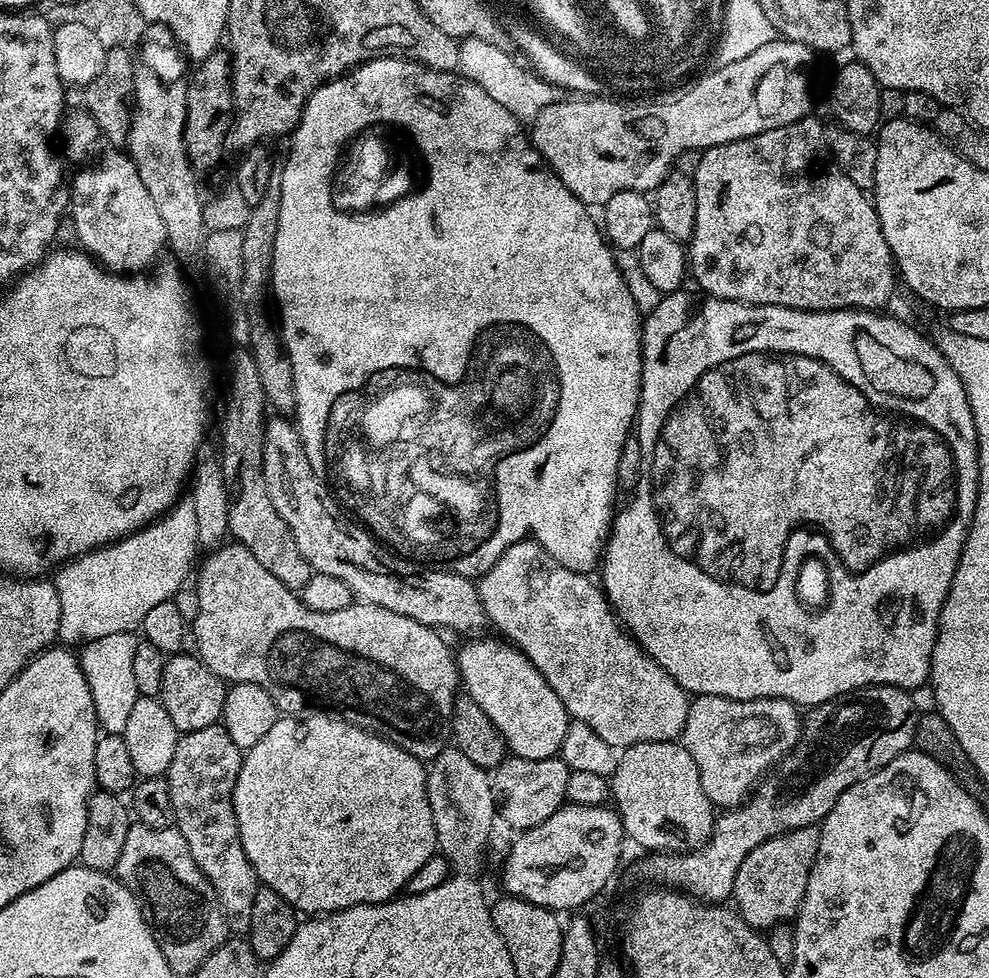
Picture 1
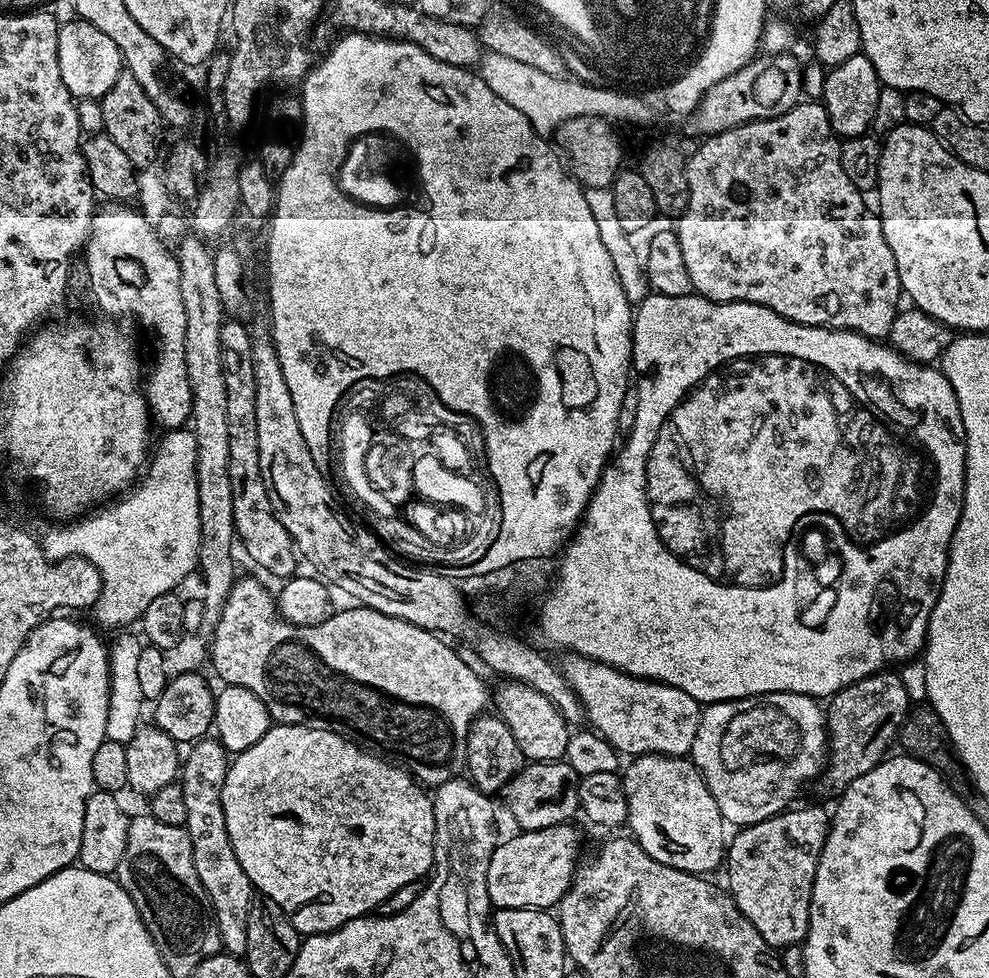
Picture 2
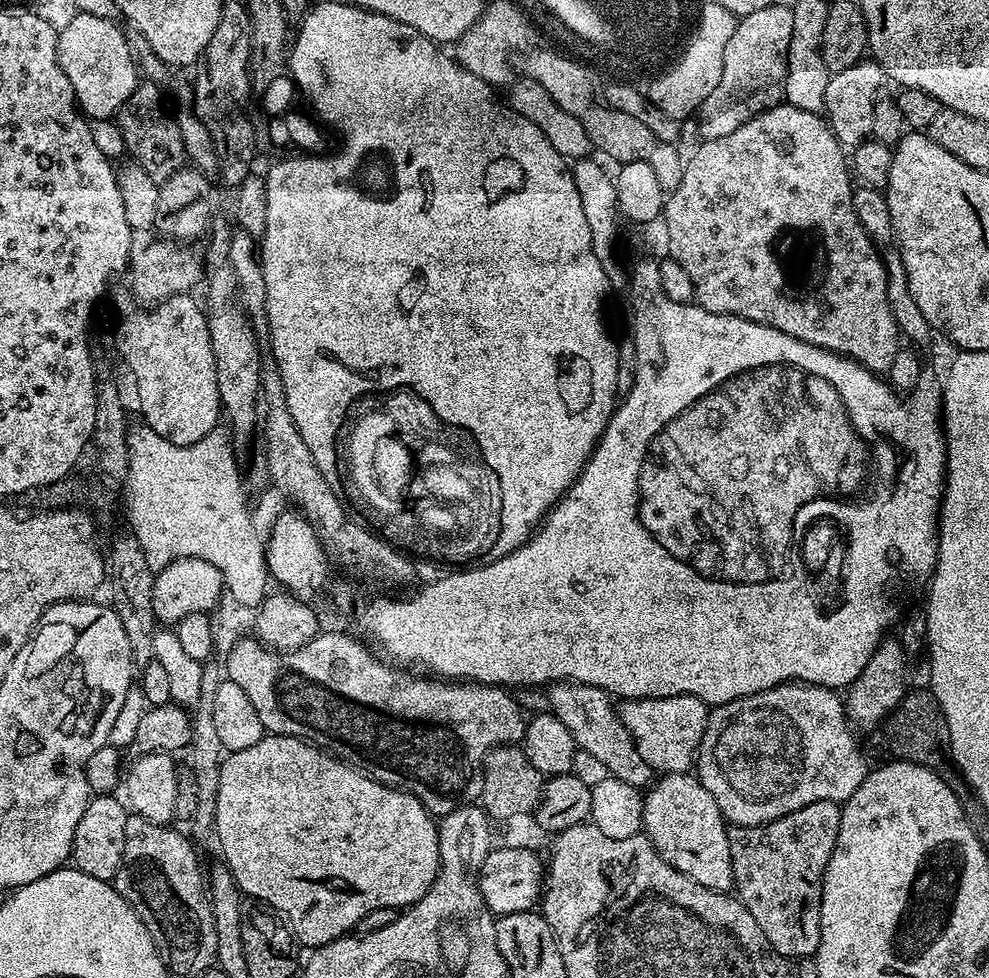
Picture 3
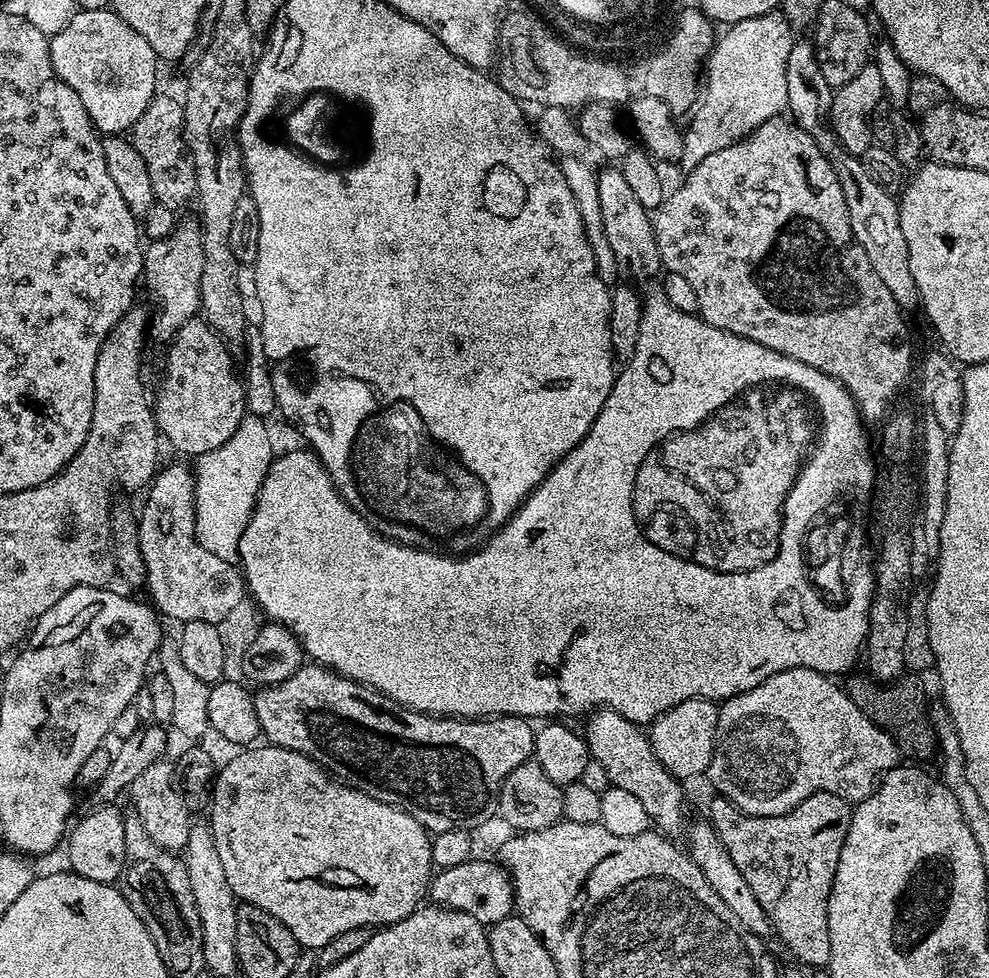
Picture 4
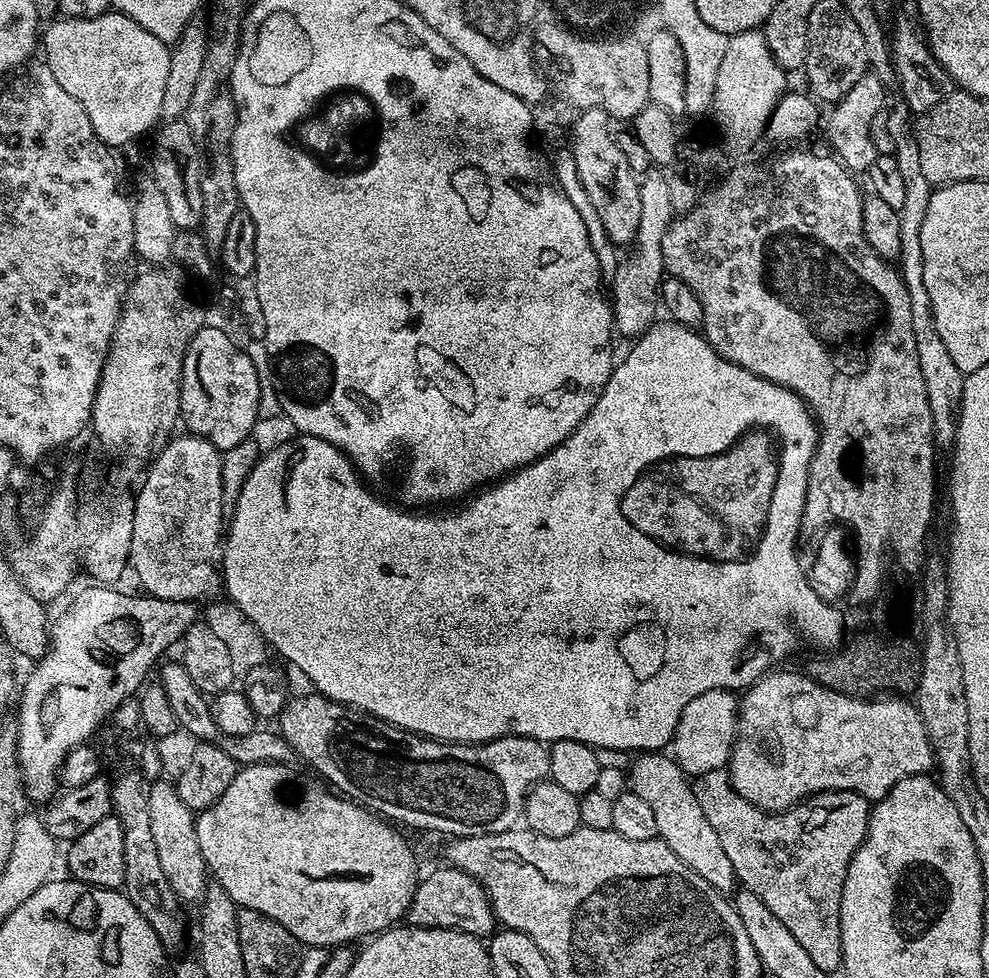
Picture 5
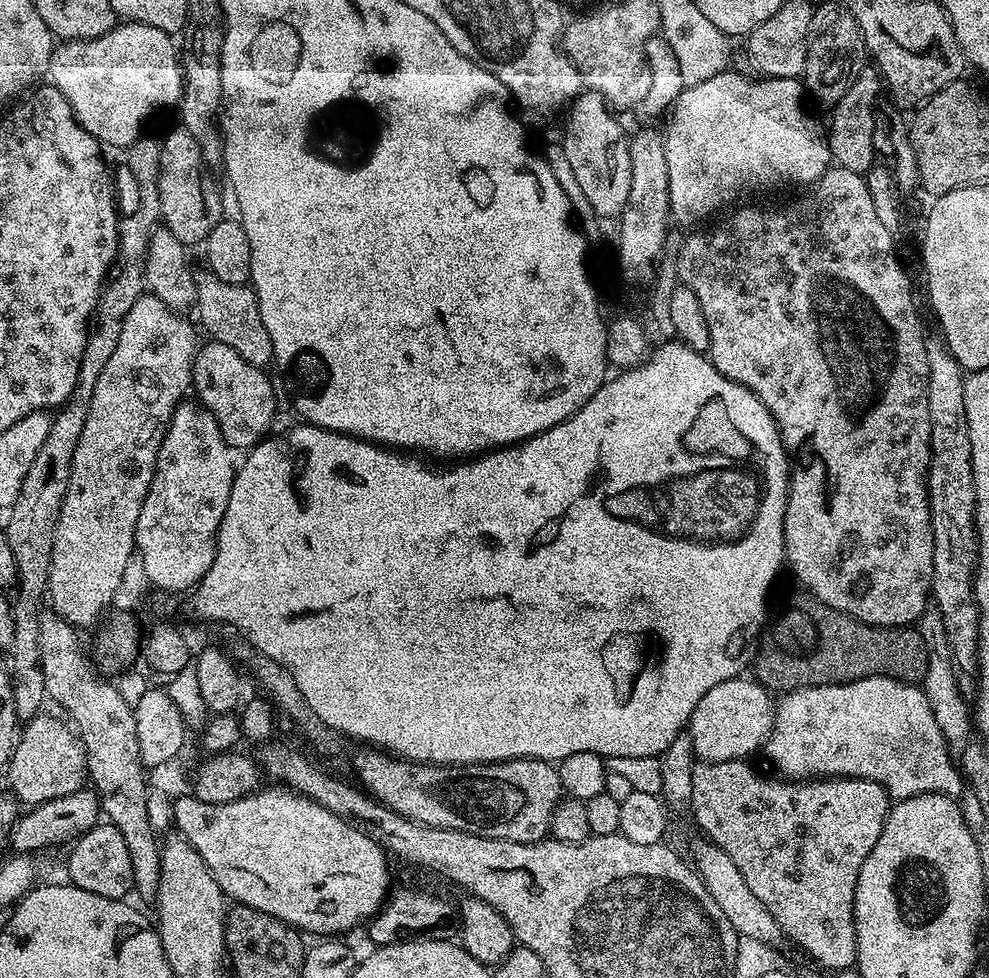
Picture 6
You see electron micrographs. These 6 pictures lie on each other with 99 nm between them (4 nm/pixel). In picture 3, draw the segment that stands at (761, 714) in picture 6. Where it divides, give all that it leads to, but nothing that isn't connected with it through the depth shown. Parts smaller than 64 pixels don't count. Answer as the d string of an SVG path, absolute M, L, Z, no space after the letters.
M682 695L670 698L646 698L626 700L618 708L630 738L638 746L638 754L650 766L653 773L687 772L696 763L696 752L700 749L702 734L706 730L709 705L697 696Z

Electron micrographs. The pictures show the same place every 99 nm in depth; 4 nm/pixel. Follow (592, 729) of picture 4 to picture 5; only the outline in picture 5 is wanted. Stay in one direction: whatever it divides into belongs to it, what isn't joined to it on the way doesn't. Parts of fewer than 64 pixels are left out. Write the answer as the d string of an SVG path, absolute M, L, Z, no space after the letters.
M663 751L646 752L633 760L636 761L632 769L629 767L626 772L626 784L650 806L657 837L666 842L666 846L670 846L670 850L674 850L674 854L694 870L694 874L706 878L714 890L731 893L738 884L736 871L734 866L730 866L730 858L726 858L726 850L722 850L718 834L714 834L714 826L710 826L706 814L702 814L702 806L698 806L698 798L692 789L693 781L676 765L671 755Z

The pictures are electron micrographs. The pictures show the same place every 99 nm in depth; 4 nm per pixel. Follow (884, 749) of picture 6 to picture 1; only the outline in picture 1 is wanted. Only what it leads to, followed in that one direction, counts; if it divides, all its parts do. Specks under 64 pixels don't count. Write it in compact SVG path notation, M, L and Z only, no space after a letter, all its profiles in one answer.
M696 696L689 703L682 743L698 766L698 778L702 778L702 790L717 809L737 808L752 794L769 770L776 767L800 740L802 712L795 704L782 698L758 698L735 700L725 696Z

